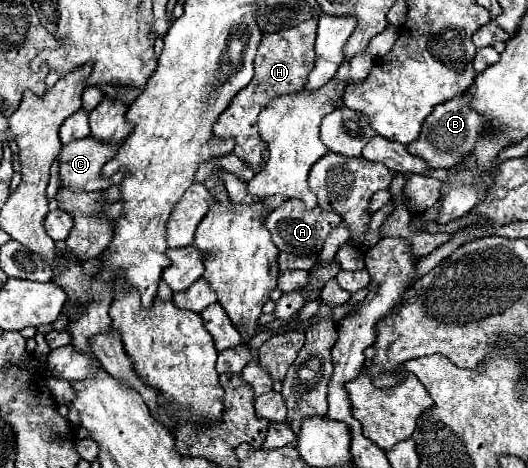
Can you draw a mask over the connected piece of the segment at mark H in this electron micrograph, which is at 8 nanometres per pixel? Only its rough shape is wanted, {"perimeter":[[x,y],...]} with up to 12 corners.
{"perimeter":[[316,21],[264,33],[254,77],[214,135],[258,169],[258,113],[314,69]]}

